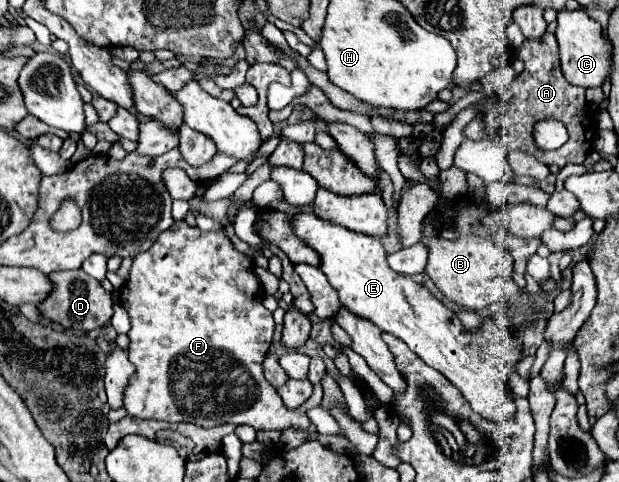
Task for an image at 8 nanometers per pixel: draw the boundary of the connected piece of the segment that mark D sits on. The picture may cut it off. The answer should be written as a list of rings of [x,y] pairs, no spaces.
[[[82,269],[76,271],[56,271],[50,273],[50,279],[54,283],[54,291],[50,293],[50,299],[40,303],[40,313],[52,321],[62,323],[68,329],[82,329],[92,331],[96,327],[102,327],[112,317],[112,299],[110,293],[106,293],[94,277],[84,273]]]

